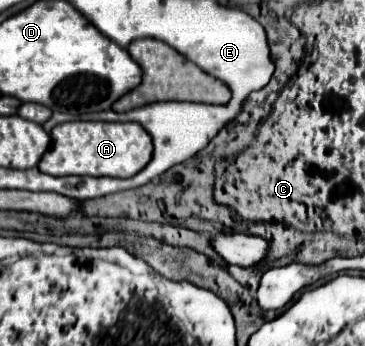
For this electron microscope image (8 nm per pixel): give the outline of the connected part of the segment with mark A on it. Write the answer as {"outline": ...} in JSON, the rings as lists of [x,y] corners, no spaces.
{"outline":[[[74,121],[52,129],[52,143],[38,167],[48,175],[96,175],[132,177],[144,169],[152,157],[152,137],[138,123]]]}

